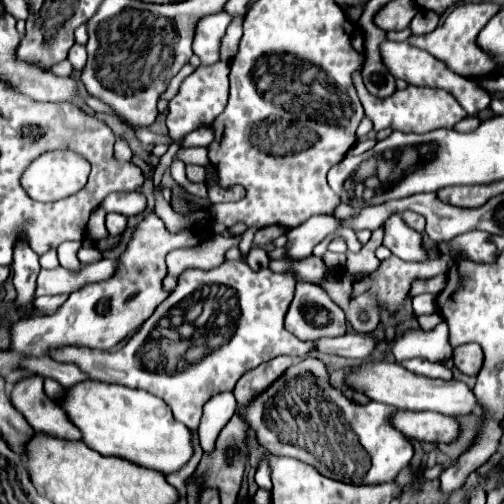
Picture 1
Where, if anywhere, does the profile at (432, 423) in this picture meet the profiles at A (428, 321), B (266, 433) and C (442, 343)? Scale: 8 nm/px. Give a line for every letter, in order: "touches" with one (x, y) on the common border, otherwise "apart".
A: apart
B: touches (399, 428)
C: apart

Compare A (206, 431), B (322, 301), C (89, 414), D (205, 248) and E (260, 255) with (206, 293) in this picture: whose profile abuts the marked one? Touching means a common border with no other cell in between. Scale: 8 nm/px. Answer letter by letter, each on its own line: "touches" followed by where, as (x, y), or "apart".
A: touches (207, 402)
B: touches (285, 316)
C: touches (149, 393)
D: touches (201, 269)
E: touches (254, 269)

